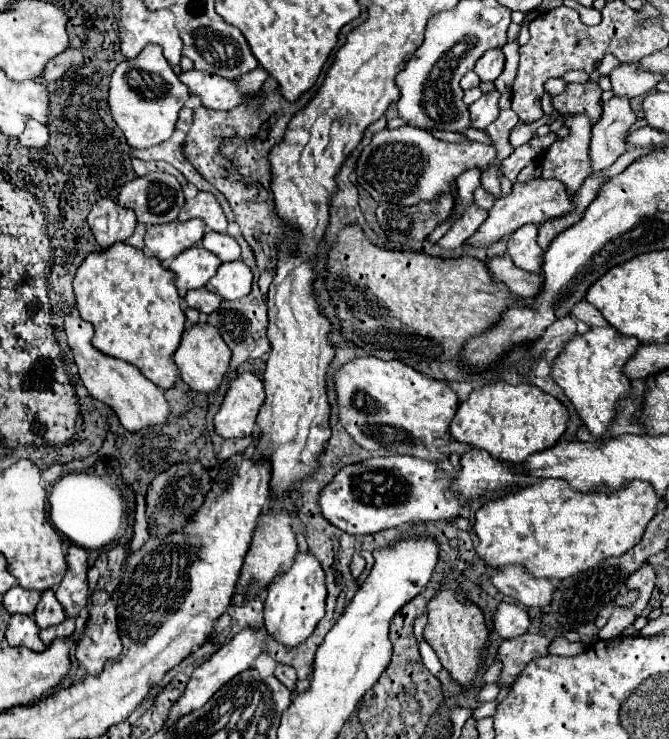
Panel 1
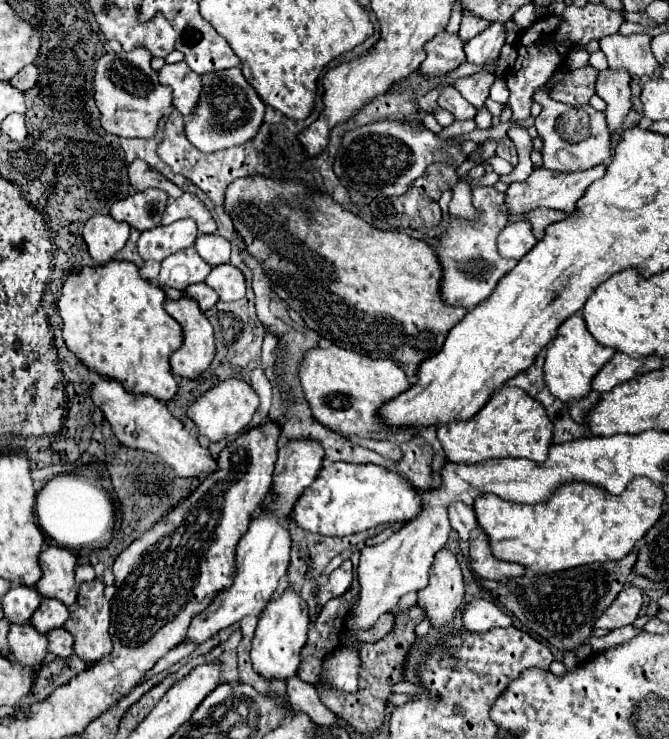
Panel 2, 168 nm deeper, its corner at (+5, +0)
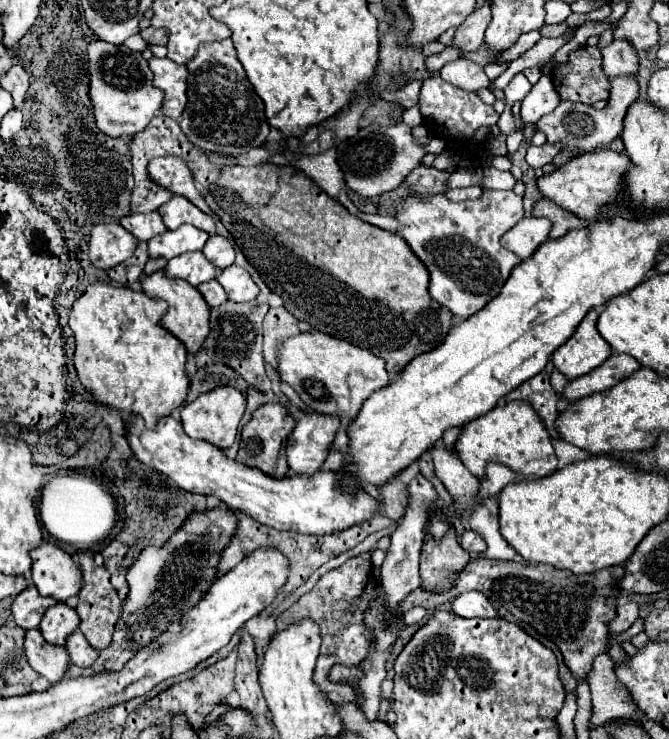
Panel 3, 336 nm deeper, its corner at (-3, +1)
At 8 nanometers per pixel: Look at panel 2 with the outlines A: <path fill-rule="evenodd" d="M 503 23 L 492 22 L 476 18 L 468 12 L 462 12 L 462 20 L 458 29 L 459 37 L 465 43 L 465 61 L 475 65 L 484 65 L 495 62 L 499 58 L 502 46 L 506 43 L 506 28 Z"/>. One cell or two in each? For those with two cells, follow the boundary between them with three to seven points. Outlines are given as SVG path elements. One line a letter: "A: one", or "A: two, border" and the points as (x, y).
A: two, border (490, 25), (474, 35), (465, 44)

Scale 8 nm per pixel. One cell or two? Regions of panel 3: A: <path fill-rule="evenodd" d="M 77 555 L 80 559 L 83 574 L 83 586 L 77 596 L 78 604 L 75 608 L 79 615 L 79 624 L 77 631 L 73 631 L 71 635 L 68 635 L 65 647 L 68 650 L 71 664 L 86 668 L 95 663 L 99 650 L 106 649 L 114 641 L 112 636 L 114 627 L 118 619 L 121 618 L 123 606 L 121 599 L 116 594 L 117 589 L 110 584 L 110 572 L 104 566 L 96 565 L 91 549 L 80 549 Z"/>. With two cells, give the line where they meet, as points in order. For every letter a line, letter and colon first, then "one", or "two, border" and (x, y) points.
A: two, border (77, 630), (83, 634), (93, 648), (98, 650)

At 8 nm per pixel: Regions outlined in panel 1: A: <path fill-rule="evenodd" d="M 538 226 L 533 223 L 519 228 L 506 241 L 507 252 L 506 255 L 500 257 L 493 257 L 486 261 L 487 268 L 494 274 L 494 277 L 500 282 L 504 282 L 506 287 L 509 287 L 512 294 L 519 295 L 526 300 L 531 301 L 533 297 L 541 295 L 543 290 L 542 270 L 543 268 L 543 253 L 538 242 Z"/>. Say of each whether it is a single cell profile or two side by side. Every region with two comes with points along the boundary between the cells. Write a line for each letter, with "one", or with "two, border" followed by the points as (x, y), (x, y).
A: two, border (506, 255), (522, 269), (541, 274)

